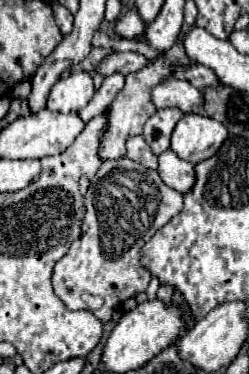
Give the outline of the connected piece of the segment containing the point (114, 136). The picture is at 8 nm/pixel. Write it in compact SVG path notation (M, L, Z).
M178 40L170 50L166 50L166 54L162 58L152 60L150 66L126 76L124 88L118 92L118 96L114 98L114 102L108 106L108 112L106 112L108 122L106 122L106 130L104 130L102 138L100 138L100 148L98 148L100 160L120 160L120 158L126 156L126 148L124 148L126 140L132 138L132 136L142 134L142 128L144 128L146 120L156 112L156 108L150 102L150 90L158 82L162 82L164 78L170 78L170 66L172 64L192 64L188 60L188 56L184 54L182 40Z

